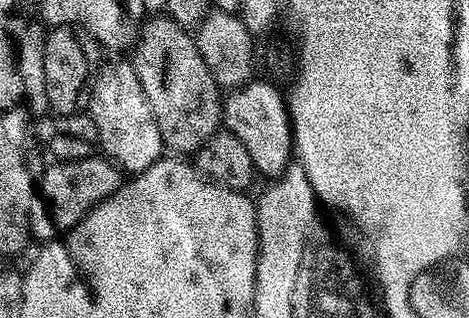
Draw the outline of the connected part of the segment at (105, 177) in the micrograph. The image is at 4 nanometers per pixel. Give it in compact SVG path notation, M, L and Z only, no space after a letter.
M96 153L69 163L53 162L41 174L36 198L30 205L28 230L31 238L40 239L39 241L61 238L78 221L82 221L86 213L93 211L102 200L115 193L120 188L121 182L120 168L111 159Z

